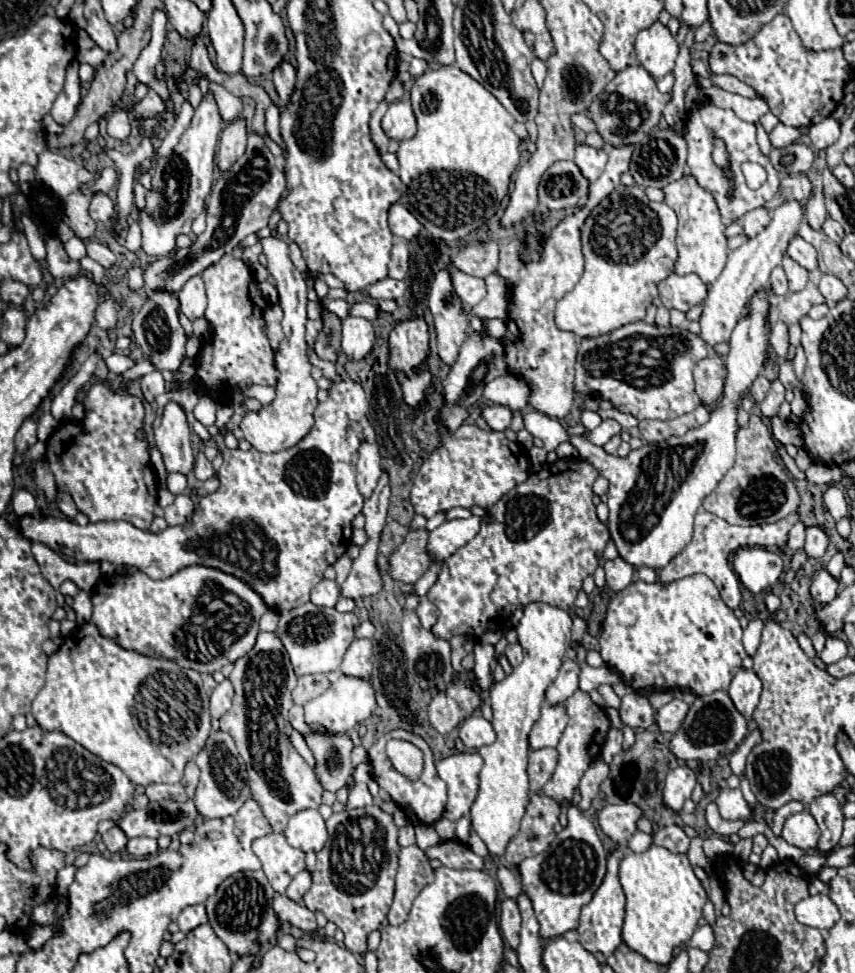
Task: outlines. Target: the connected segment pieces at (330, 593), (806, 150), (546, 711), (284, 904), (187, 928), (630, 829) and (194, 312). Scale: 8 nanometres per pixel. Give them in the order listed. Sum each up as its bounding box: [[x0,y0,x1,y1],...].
[[311,580,339,608],[781,142,815,174],[529,706,567,748],[273,894,315,932],[177,904,207,932],[597,804,641,846],[179,276,207,322]]

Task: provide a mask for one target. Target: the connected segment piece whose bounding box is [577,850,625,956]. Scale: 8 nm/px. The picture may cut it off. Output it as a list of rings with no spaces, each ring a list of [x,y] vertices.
[[[615,850],[613,854],[609,854],[605,880],[599,886],[599,890],[595,892],[593,900],[587,906],[583,906],[583,910],[581,910],[581,920],[579,920],[579,928],[577,928],[579,942],[591,954],[601,952],[603,956],[611,956],[619,948],[619,944],[623,942],[621,940],[621,926],[623,926],[623,916],[625,916],[625,894],[623,894],[619,878],[617,878],[617,868],[619,868],[621,858],[623,858],[621,850]]]

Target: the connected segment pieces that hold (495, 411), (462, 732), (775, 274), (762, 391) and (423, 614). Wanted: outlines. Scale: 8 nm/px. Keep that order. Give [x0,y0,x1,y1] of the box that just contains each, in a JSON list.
[[483,404,513,432],[459,714,495,748],[769,266,789,296],[751,376,769,402],[415,598,437,630]]

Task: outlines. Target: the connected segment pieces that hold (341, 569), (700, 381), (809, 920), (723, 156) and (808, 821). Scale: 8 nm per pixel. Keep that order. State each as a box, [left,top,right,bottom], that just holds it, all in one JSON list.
[[333,554,351,584],[695,354,725,406],[795,894,839,930],[713,140,729,174],[781,810,821,850]]

